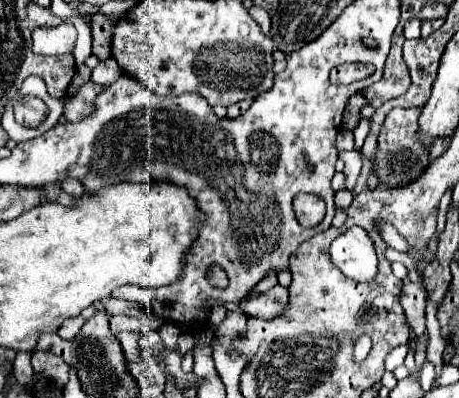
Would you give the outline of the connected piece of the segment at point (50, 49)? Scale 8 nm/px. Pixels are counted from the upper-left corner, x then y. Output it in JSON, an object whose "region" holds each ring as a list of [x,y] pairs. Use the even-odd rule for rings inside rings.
{"region":[[[71,23],[57,27],[39,27],[33,31],[33,51],[37,55],[65,55],[73,53],[77,29]]]}

